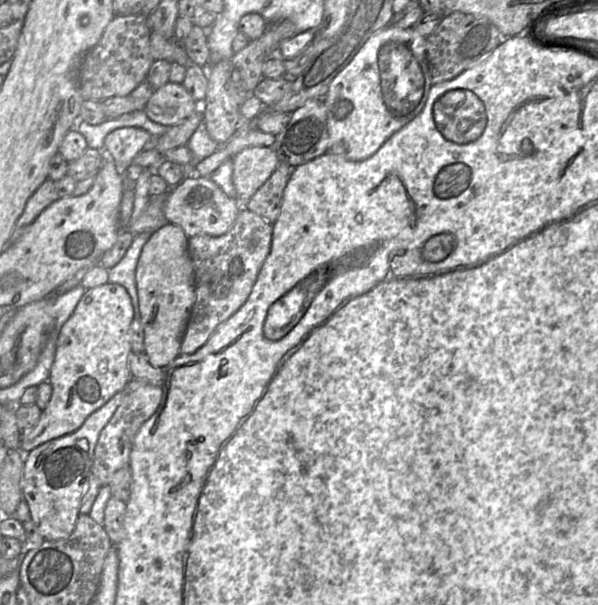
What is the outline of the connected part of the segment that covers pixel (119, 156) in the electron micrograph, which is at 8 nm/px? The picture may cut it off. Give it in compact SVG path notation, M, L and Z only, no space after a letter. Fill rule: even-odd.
M122 127L109 132L104 139L105 156L112 159L121 173L132 159L144 150L150 134L140 127Z

